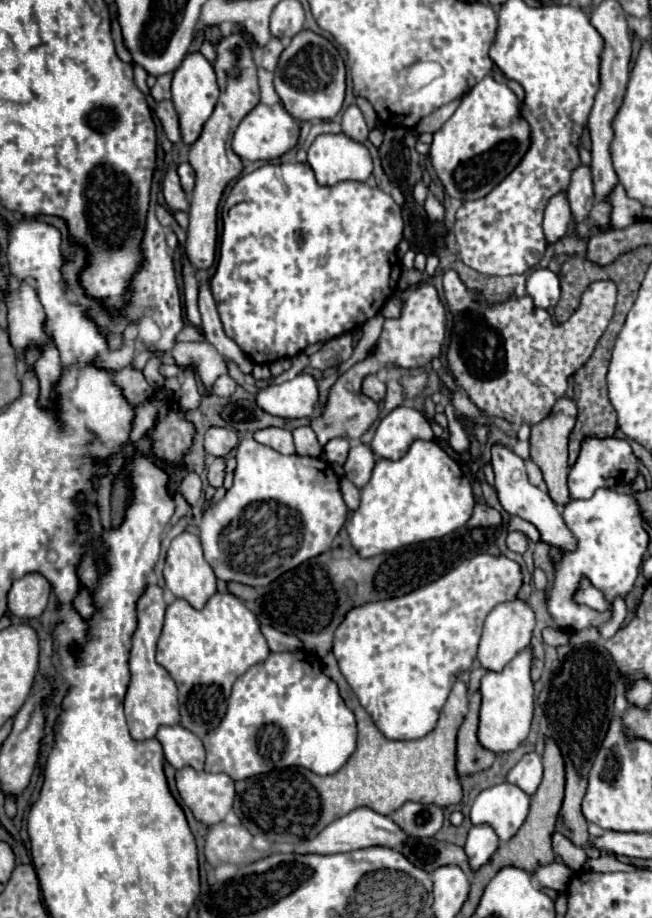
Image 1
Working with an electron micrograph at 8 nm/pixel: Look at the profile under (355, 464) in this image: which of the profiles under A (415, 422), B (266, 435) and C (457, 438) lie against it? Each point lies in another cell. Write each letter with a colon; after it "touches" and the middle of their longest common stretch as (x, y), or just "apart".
A: touches (372, 451)
B: apart
C: apart

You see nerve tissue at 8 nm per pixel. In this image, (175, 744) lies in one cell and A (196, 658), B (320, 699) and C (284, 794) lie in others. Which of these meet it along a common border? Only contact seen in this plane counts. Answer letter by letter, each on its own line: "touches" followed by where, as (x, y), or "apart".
A: touches (190, 731)
B: touches (204, 752)
C: apart

